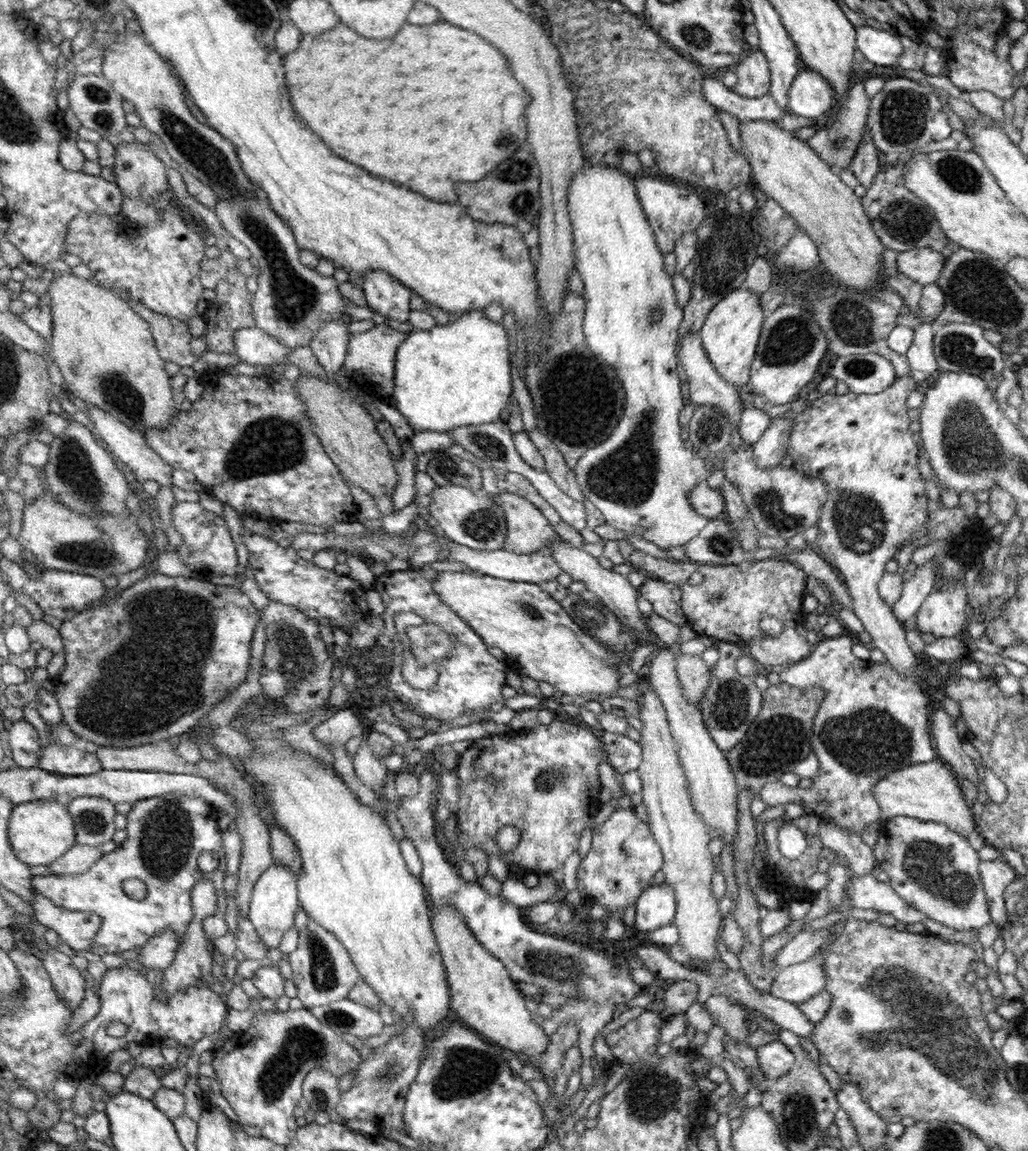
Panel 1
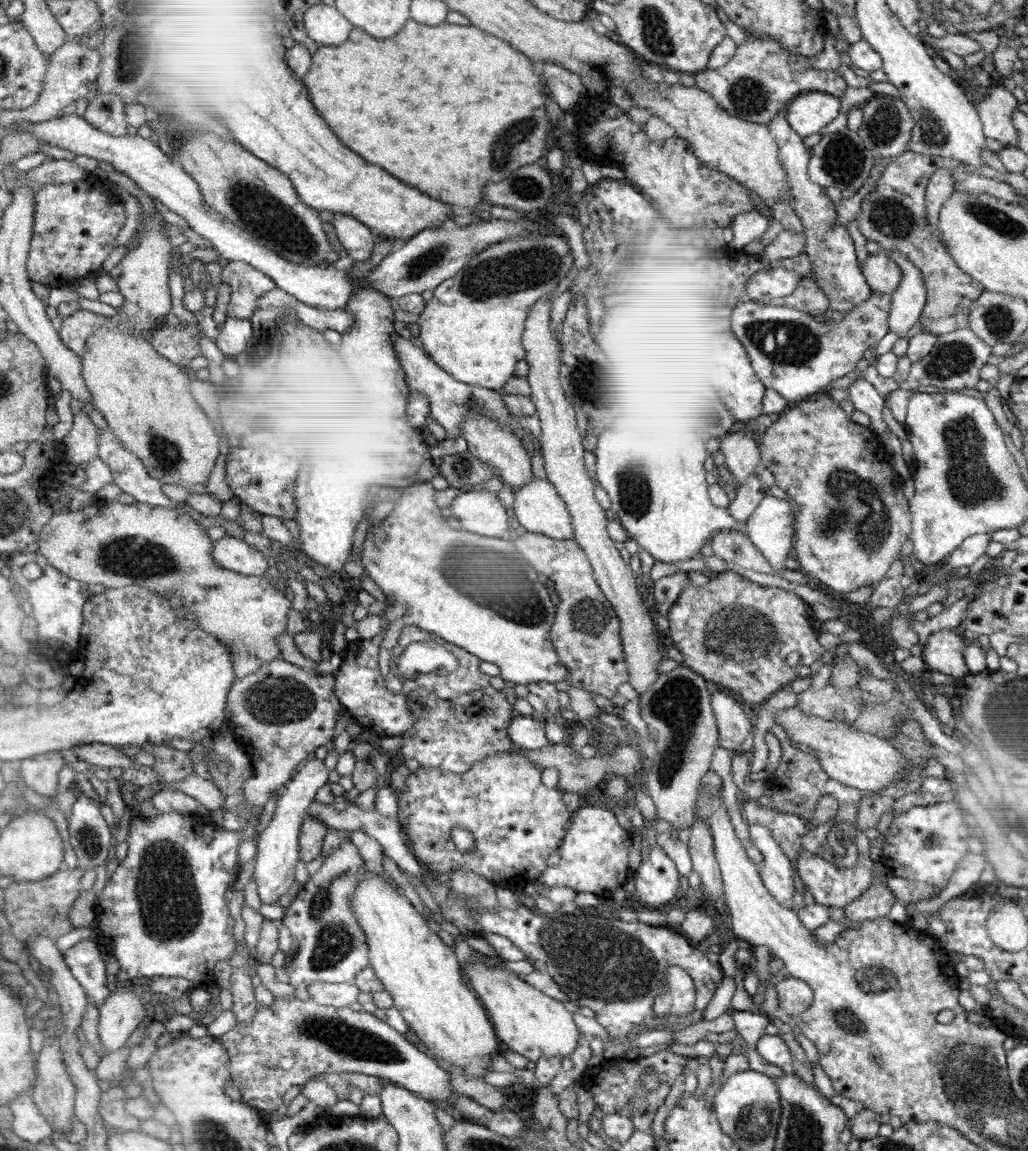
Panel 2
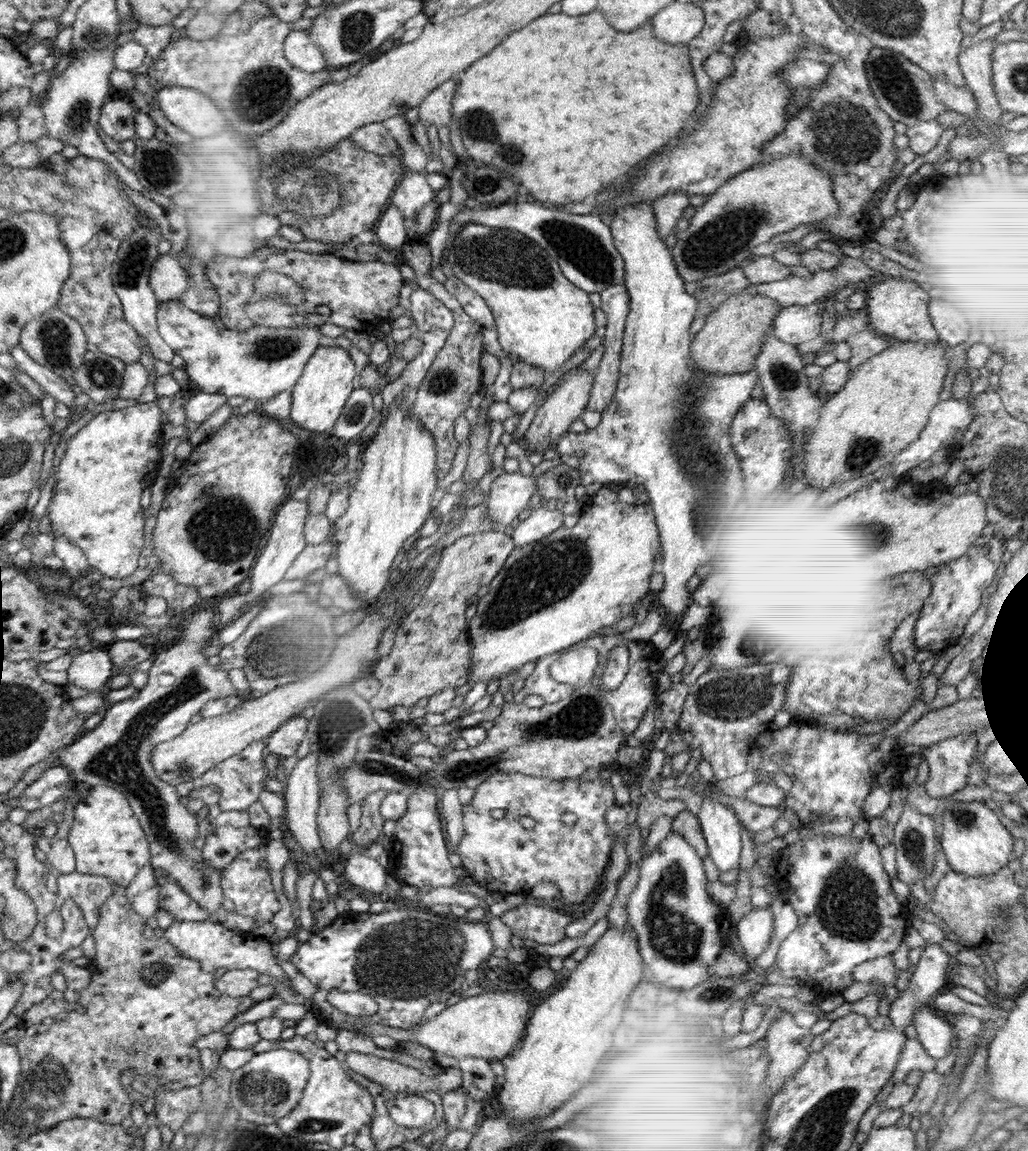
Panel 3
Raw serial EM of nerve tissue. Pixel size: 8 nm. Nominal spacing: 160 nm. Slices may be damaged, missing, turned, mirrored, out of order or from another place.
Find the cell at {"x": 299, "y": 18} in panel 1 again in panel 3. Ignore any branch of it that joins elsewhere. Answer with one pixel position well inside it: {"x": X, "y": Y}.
{"x": 679, "y": 24}

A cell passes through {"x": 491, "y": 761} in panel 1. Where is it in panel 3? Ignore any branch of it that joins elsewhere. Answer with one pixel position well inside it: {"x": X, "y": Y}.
{"x": 502, "y": 857}

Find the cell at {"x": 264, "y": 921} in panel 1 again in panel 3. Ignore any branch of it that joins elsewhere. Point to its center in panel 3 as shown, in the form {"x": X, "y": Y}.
{"x": 721, "y": 827}

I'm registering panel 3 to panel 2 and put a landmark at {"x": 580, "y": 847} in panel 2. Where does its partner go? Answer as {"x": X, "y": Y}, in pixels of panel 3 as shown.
{"x": 430, "y": 849}

